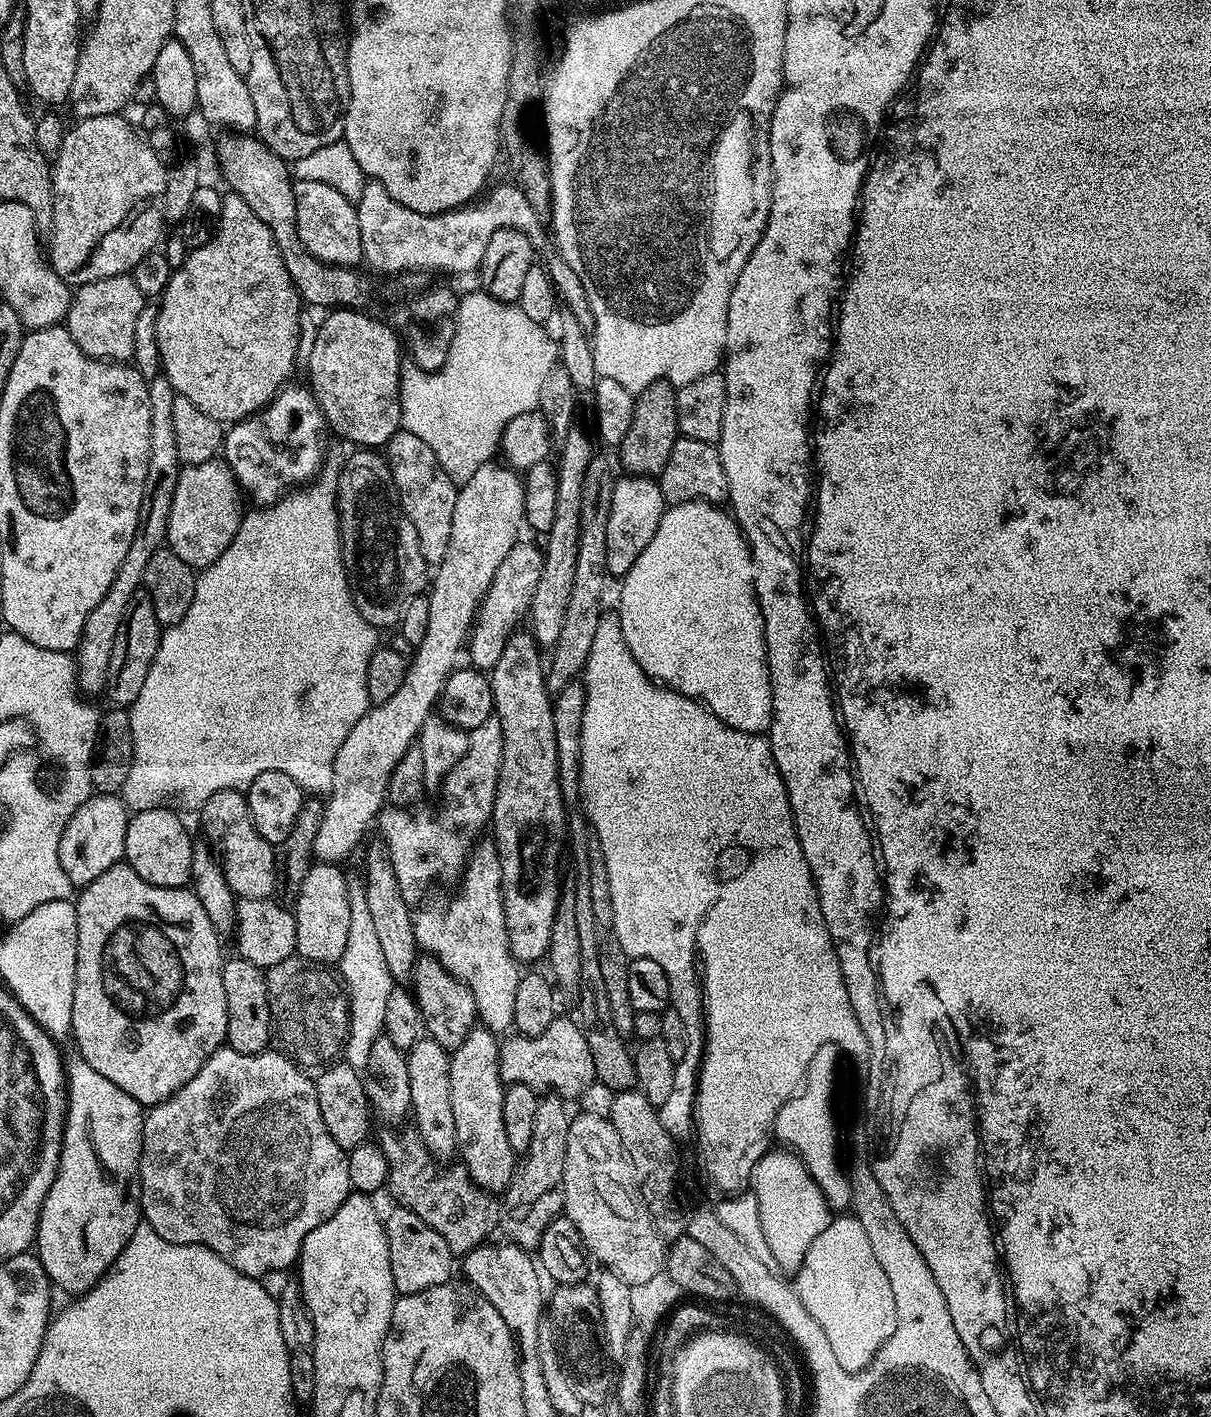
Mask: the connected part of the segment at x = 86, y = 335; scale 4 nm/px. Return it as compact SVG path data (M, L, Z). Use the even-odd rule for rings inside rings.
M131 275L98 278L89 284L81 284L73 291L72 305L68 307L66 327L70 338L95 360L128 362L136 348L136 327L144 312L146 298L134 286Z

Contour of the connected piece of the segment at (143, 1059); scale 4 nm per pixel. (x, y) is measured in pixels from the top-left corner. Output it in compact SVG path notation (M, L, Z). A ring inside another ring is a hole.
M127 862L115 864L110 870L91 877L84 889L79 889L75 897L76 917L78 918L78 954L76 955L76 977L74 978L74 1010L72 1011L71 1039L76 1039L79 1059L90 1065L102 1078L110 1078L114 1086L126 1090L141 1106L160 1104L170 1099L205 1062L217 1052L226 1040L226 990L222 990L222 970L225 957L220 956L220 940L215 926L210 922L202 902L198 902L195 892L187 887L159 888L140 880L138 874Z

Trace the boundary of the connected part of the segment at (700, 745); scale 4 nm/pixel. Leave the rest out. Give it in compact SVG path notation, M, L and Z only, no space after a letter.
M602 618L598 622L598 628L595 631L593 646L590 647L588 661L582 671L582 679L584 678L584 713L580 716L580 804L584 807L584 812L588 815L588 820L592 823L594 838L600 843L600 849L604 855L606 862L606 874L610 882L610 898L612 899L613 918L611 931L616 932L615 943L629 958L650 958L654 962L658 962L658 966L662 966L662 970L666 970L663 966L674 958L686 944L690 932L692 932L692 966L702 966L706 960L740 960L740 968L752 968L752 956L748 956L748 952L752 952L752 948L756 948L756 944L764 944L764 948L772 948L772 940L776 940L776 936L772 936L772 924L804 924L804 920L808 920L808 924L812 924L812 928L820 928L820 924L824 921L822 918L822 910L818 907L816 899L816 878L813 876L810 866L806 862L806 854L802 854L802 846L796 837L796 823L792 817L792 807L790 806L790 798L788 791L784 785L782 774L776 765L776 755L772 753L772 746L769 737L764 734L755 732L743 732L742 730L734 730L730 725L722 723L709 708L697 702L691 696L683 696L659 682L653 682L650 677L642 670L642 666L638 666L638 662L634 658L634 654L630 654L630 646L626 646L626 642L622 638L622 626L619 619Z

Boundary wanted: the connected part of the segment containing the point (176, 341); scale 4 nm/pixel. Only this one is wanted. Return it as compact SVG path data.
M228 190L223 193L220 219L216 222L212 237L200 248L191 249L184 260L184 265L173 271L159 304L160 313L156 316L156 348L160 351L161 362L164 363L163 375L168 377L176 395L190 398L190 402L194 402L194 406L198 406L198 410L210 414L210 418L220 421L225 426L231 426L238 420L246 420L256 412L267 408L275 396L289 383L288 375L296 368L302 301L299 294L296 293L294 282L290 282L290 274L286 274L286 262L282 262L282 254L278 254L274 234L270 234L266 222L262 222L262 218L258 218L258 214L254 214L254 210L250 210L250 206L246 206L246 202L237 192Z

